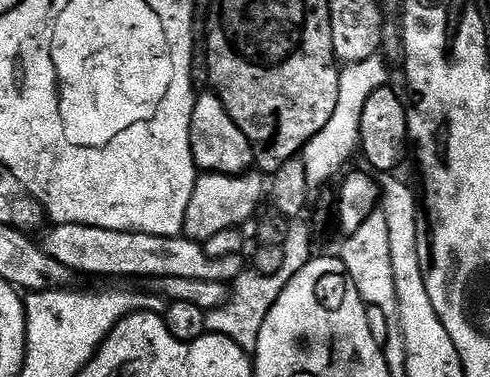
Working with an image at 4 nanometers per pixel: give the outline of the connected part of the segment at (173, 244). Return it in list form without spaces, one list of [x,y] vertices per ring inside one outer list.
[[[81,223],[57,224],[53,226],[44,240],[41,240],[41,247],[49,257],[59,262],[70,273],[85,274],[87,276],[105,276],[107,278],[150,278],[156,280],[159,277],[190,278],[196,281],[217,282],[228,285],[233,282],[243,271],[241,256],[228,256],[227,258],[213,259],[206,252],[204,247],[193,242],[184,236],[159,236],[143,234],[142,232],[121,232],[107,230],[103,227],[89,227]]]

